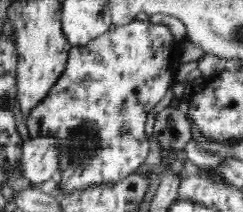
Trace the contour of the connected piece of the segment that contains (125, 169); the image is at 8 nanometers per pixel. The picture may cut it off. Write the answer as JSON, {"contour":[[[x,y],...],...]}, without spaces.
{"contour":[[[137,17],[134,21],[129,22],[128,25],[116,26],[112,24],[106,33],[100,34],[100,37],[89,41],[83,46],[72,46],[69,51],[67,64],[61,76],[56,83],[49,89],[44,101],[36,106],[36,109],[29,113],[26,125],[30,131],[30,138],[34,137],[54,137],[59,139],[59,170],[60,184],[63,185],[63,195],[68,193],[75,193],[76,189],[88,188],[91,184],[112,184],[116,181],[122,181],[124,177],[128,177],[140,167],[140,164],[146,161],[148,157],[148,150],[150,143],[148,142],[148,135],[146,135],[146,117],[148,113],[158,106],[162,97],[166,95],[166,89],[171,86],[175,79],[175,71],[180,65],[177,54],[180,50],[181,42],[174,37],[171,29],[164,24],[151,23],[146,17]]]}

